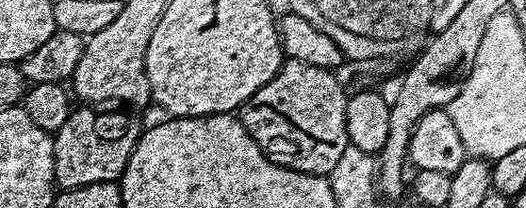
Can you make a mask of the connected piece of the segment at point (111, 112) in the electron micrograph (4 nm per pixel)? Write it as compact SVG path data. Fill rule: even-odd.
M75 108L66 124L53 134L54 175L60 191L96 183L117 182L136 148L142 126L131 112L120 109Z

